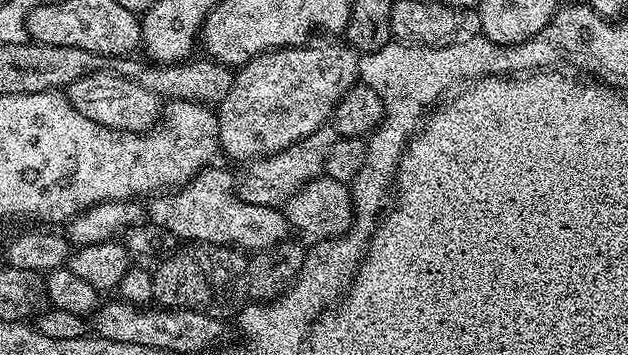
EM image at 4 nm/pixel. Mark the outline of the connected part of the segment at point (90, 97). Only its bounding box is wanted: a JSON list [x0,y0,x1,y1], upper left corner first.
[68,70,164,132]

